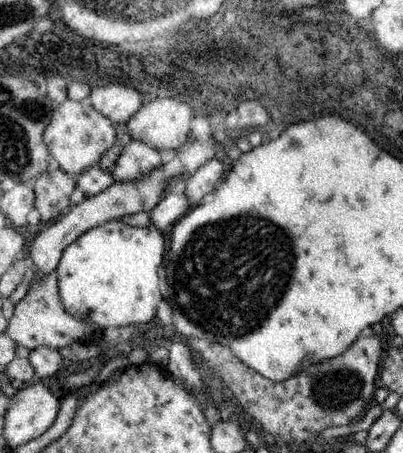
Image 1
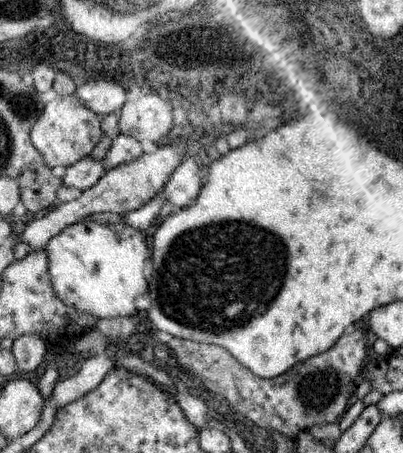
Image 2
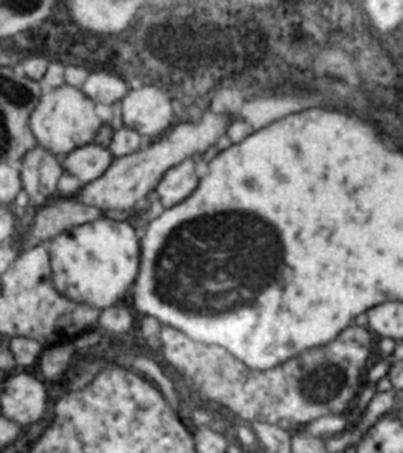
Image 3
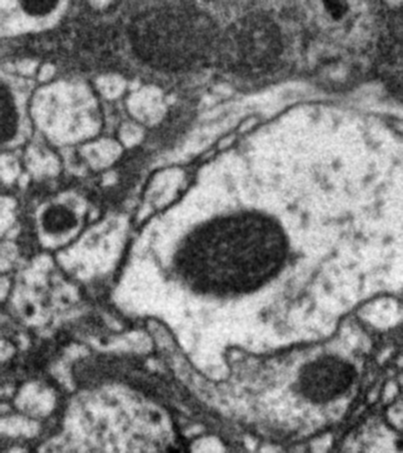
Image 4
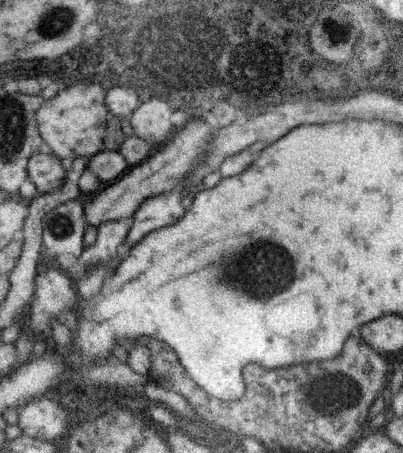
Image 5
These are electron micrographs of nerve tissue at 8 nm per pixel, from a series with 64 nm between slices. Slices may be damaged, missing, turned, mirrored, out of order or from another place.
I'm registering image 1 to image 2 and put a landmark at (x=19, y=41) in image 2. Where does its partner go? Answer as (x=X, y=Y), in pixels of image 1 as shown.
(x=26, y=45)

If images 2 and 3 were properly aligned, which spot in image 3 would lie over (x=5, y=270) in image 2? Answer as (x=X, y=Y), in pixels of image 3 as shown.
(x=2, y=276)

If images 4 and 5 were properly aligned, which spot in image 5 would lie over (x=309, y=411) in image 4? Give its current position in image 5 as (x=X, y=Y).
(x=323, y=429)

